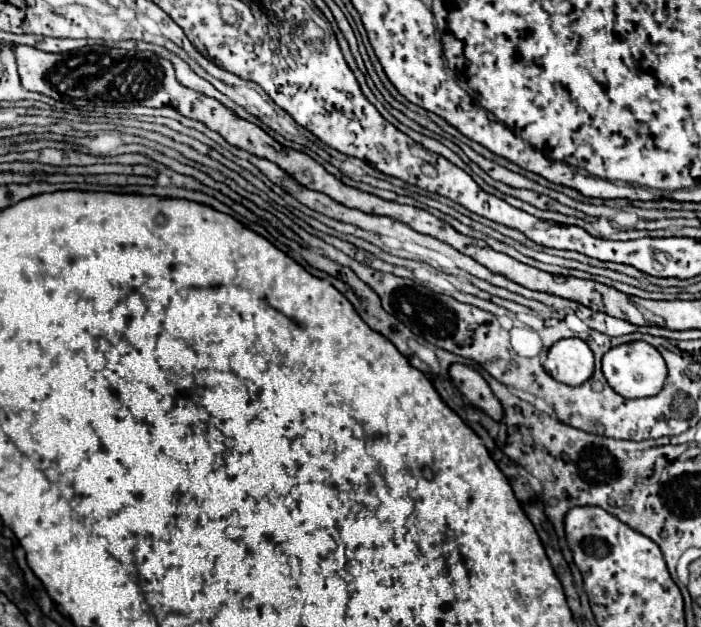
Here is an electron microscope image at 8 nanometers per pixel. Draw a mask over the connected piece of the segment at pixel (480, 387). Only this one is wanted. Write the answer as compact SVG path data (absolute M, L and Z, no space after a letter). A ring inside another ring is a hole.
M454 364L450 366L450 376L458 390L476 406L482 408L490 418L502 420L504 418L504 408L490 390L488 382L480 376L478 370L464 366L464 364Z

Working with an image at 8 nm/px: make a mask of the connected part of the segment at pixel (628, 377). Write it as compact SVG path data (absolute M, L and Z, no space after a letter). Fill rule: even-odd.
M630 342L608 350L602 358L602 370L608 384L624 398L656 396L666 380L666 362L660 352L646 342Z

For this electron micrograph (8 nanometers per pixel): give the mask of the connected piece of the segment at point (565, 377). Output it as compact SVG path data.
M580 338L558 340L544 362L544 370L558 382L568 386L584 384L594 372L594 356L588 344Z

